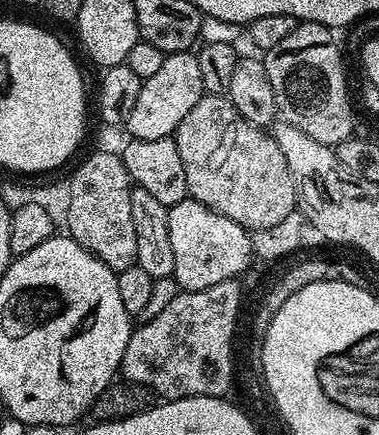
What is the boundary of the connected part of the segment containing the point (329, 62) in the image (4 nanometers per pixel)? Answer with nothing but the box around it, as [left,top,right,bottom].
[264,23,355,146]

